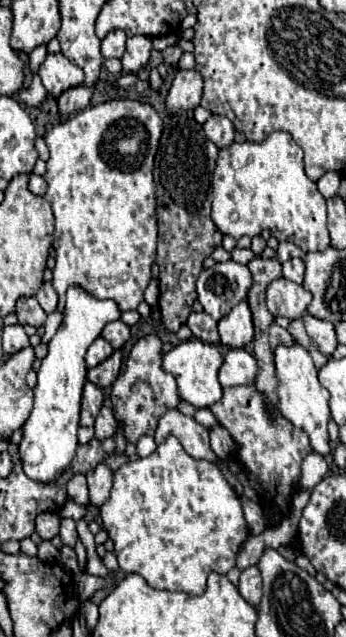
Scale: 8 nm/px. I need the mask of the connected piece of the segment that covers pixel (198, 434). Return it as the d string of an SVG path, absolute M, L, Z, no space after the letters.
M167 410L159 418L155 442L161 444L161 442L165 442L167 436L175 436L191 458L203 458L203 460L209 460L209 462L215 462L215 464L219 462L219 458L215 456L215 452L209 446L207 428L197 424L195 418L181 414L179 410Z

